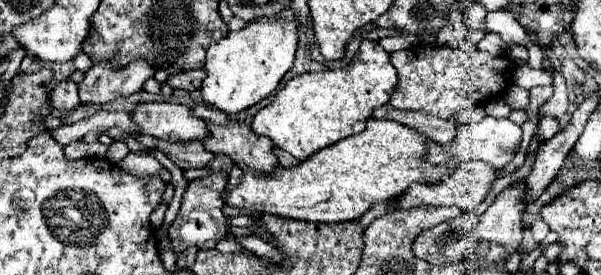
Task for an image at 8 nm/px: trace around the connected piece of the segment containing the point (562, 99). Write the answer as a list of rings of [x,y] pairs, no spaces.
[[[544,56],[542,66],[544,66],[546,70],[550,70],[552,76],[554,76],[554,84],[552,84],[554,96],[540,108],[540,114],[544,114],[544,116],[548,114],[548,116],[554,116],[554,118],[560,118],[560,116],[566,114],[566,110],[568,110],[568,92],[566,92],[564,76],[562,76],[562,72],[556,72],[556,68],[552,66],[552,62],[550,62],[548,56]]]

